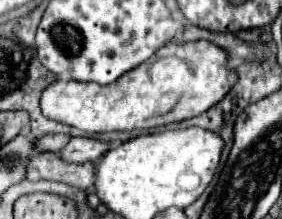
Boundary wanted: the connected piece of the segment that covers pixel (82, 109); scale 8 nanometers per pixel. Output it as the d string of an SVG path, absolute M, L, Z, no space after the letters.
M210 41L168 43L154 57L124 73L116 83L96 85L80 81L56 81L42 93L42 111L46 117L74 125L86 133L152 129L178 123L208 111L220 103L236 83L234 69L228 67L228 55Z

